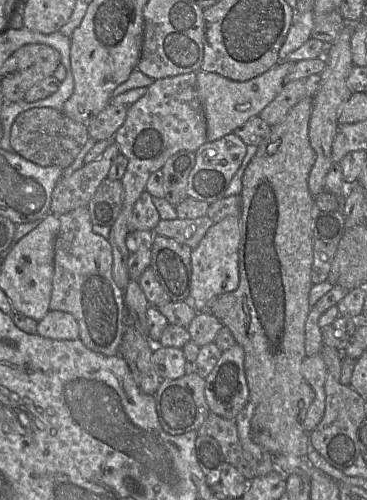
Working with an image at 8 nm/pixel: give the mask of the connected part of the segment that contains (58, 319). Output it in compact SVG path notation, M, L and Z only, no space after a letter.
M49 310L45 317L38 321L36 334L53 340L80 339L77 320L72 314L59 310Z

